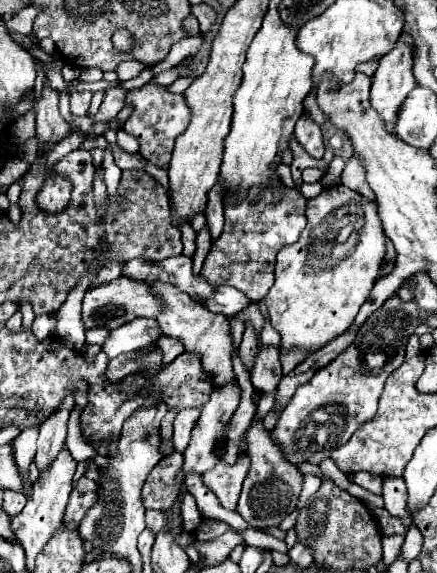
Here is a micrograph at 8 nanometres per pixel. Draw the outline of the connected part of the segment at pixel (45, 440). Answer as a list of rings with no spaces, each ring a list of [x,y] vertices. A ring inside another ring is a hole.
[[[69,393],[61,401],[57,411],[51,417],[47,417],[45,423],[41,423],[37,455],[35,455],[39,471],[43,471],[49,465],[49,459],[53,459],[57,451],[61,451],[61,443],[65,443],[65,437],[67,437],[67,419],[73,407],[75,407],[75,399],[73,399],[73,393]]]

